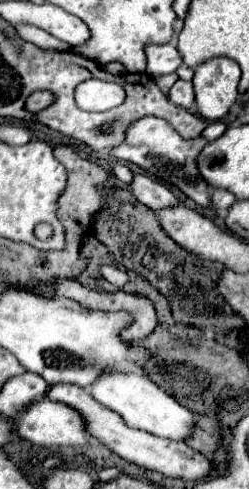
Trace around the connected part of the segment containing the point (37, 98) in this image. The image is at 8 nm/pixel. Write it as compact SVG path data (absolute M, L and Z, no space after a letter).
M35 91L35 93L31 93L31 95L27 97L25 107L27 107L27 111L31 111L31 113L39 113L39 111L47 109L47 105L51 105L53 99L55 99L55 97L53 97L49 91Z

